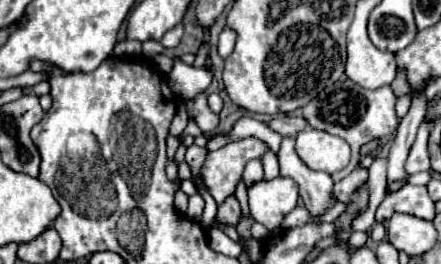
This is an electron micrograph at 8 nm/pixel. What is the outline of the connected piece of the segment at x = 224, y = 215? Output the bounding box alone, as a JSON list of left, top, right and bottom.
[215,198,241,226]

